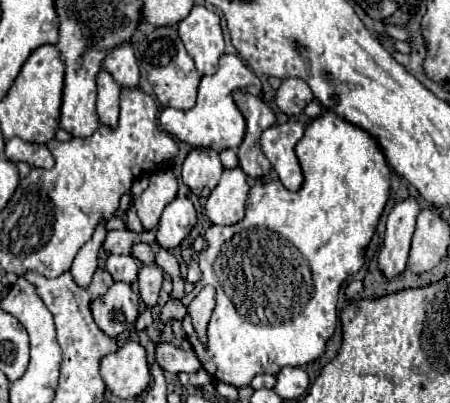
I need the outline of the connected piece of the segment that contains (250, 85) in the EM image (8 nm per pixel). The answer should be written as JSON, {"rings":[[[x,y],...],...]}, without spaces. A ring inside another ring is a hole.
{"rings":[[[224,54],[220,58],[220,68],[212,76],[204,76],[198,88],[198,102],[190,110],[174,110],[174,108],[164,108],[160,114],[160,126],[172,134],[174,138],[190,144],[190,146],[200,146],[200,148],[212,148],[216,152],[222,152],[226,148],[236,150],[244,138],[244,118],[240,110],[236,108],[232,100],[232,92],[244,88],[243,90],[254,96],[262,96],[262,83],[260,78],[242,62],[240,56],[234,54]]]}

